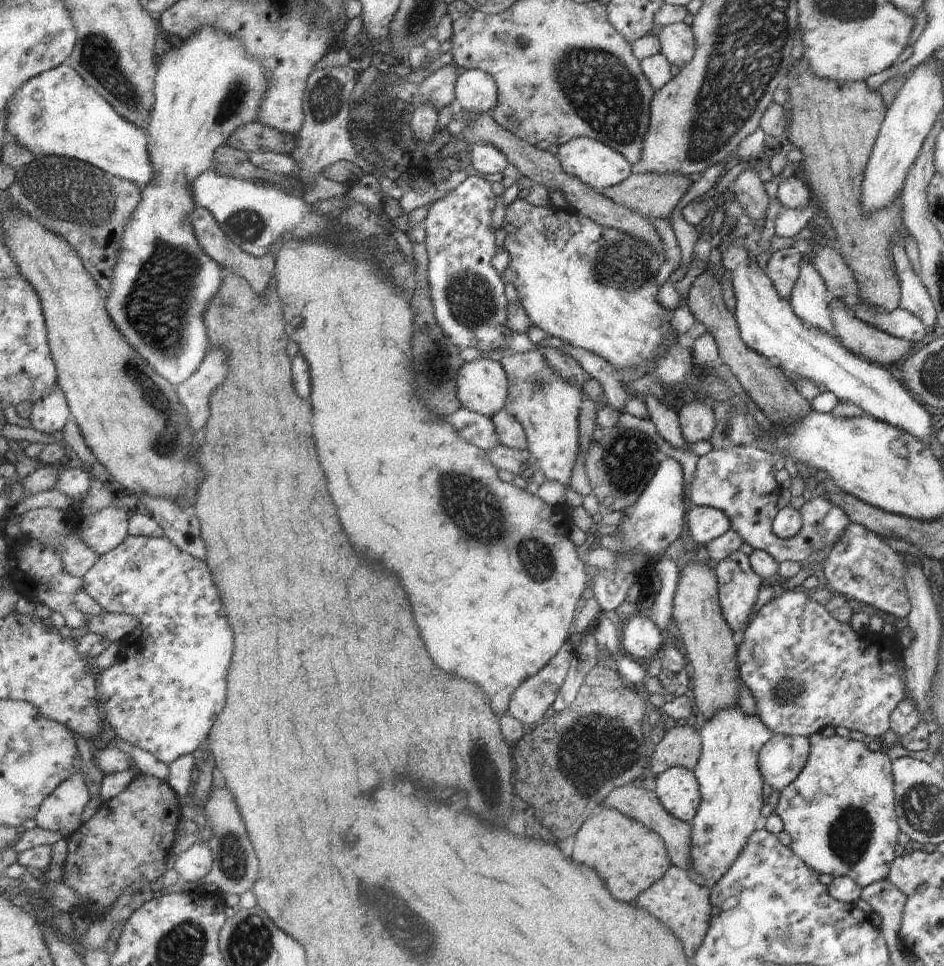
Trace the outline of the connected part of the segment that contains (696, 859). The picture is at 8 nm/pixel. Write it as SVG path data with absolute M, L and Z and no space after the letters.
M739 706L728 707L718 711L708 719L701 730L702 754L701 760L693 770L701 785L701 804L697 816L692 819L692 868L690 873L698 884L709 890L733 866L733 862L741 855L751 834L756 830L756 820L760 818L765 799L762 796L765 780L758 770L758 757L761 748L772 738L773 733L757 715L748 716Z

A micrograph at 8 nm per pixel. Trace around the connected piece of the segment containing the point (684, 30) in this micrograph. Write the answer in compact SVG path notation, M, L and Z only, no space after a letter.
M683 22L668 25L660 34L663 53L672 64L676 64L682 70L690 64L696 54L697 43L692 31L691 26Z

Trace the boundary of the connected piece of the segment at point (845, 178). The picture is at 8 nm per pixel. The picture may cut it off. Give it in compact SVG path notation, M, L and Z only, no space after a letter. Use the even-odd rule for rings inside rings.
M800 62L788 76L788 90L792 96L792 124L786 132L790 134L789 139L791 143L794 142L794 148L806 154L806 176L814 186L812 192L818 196L814 201L820 204L820 210L824 210L832 222L843 261L850 267L858 283L858 298L879 309L893 311L900 307L901 286L893 257L888 250L888 240L904 227L902 205L898 200L884 210L867 215L860 208L864 168L887 111L883 98L868 88L865 81L818 80L808 72L806 62ZM806 98L810 118L806 118Z

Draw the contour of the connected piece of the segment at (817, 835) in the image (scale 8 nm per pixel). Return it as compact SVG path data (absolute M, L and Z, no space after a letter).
M820 732L809 736L811 744L804 768L788 786L780 791L775 806L783 822L783 829L790 834L790 848L810 868L819 874L848 876L863 889L865 886L886 879L895 859L894 848L901 830L895 811L895 792L891 760L885 752L870 751L863 741L832 735L821 736Z

